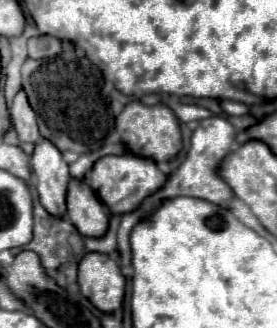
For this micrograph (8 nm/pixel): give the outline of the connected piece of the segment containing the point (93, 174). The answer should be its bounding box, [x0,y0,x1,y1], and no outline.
[87,153,167,215]

